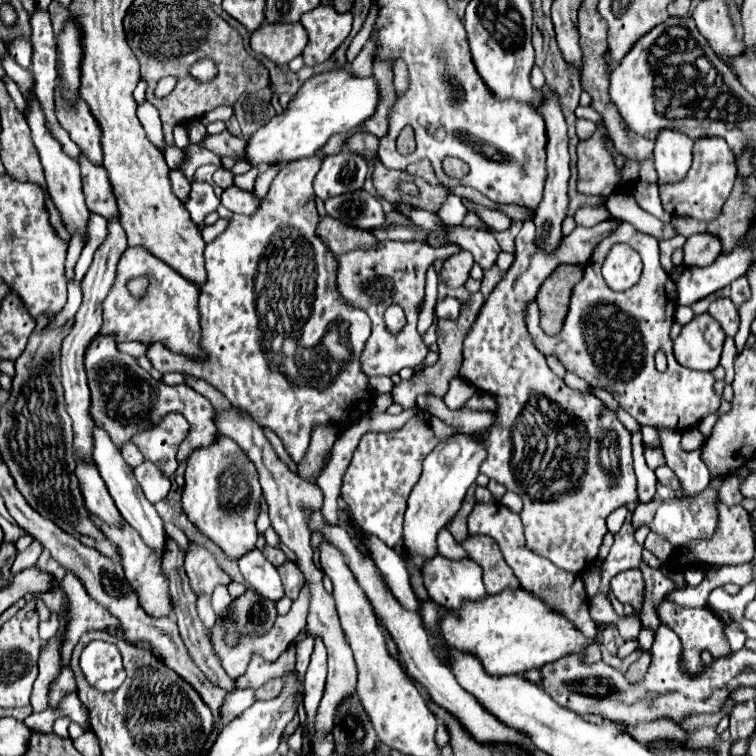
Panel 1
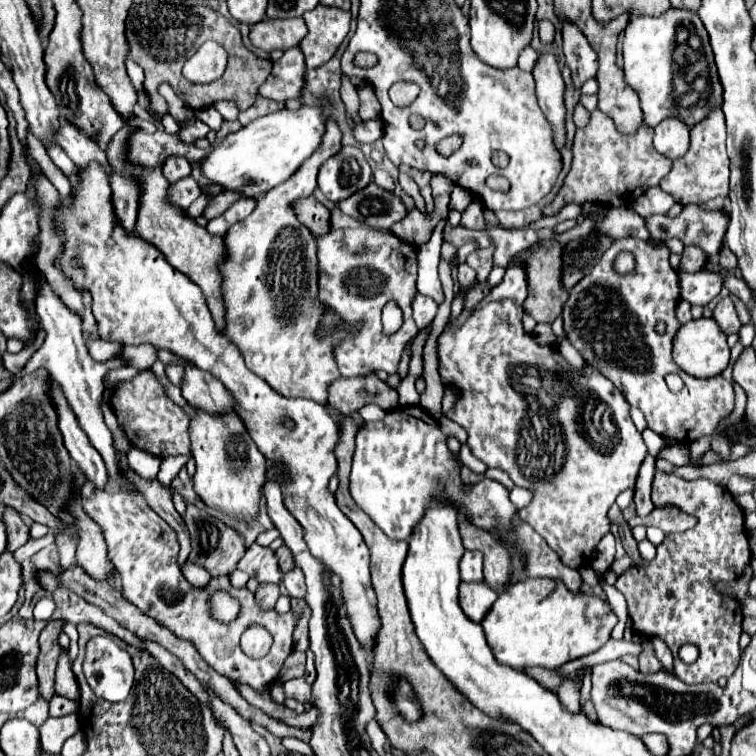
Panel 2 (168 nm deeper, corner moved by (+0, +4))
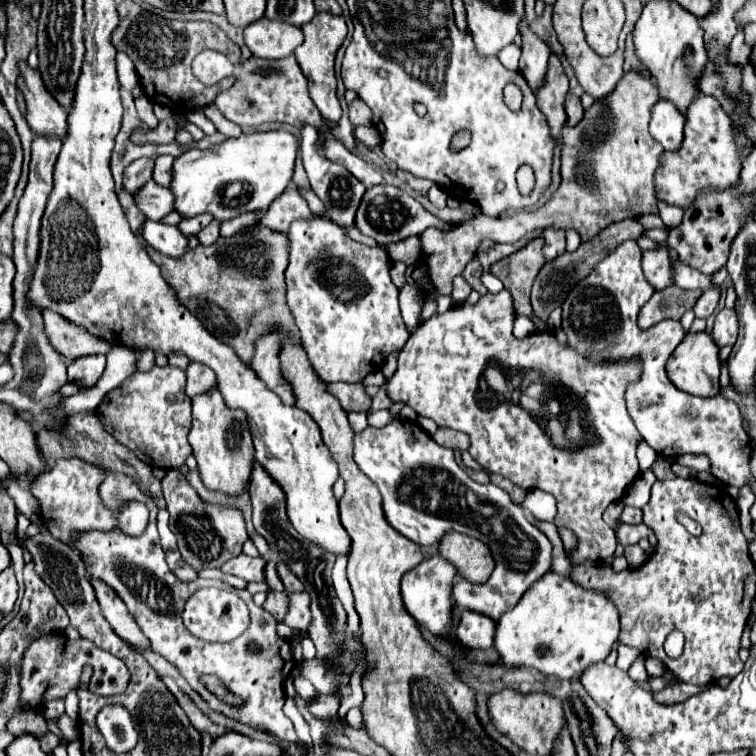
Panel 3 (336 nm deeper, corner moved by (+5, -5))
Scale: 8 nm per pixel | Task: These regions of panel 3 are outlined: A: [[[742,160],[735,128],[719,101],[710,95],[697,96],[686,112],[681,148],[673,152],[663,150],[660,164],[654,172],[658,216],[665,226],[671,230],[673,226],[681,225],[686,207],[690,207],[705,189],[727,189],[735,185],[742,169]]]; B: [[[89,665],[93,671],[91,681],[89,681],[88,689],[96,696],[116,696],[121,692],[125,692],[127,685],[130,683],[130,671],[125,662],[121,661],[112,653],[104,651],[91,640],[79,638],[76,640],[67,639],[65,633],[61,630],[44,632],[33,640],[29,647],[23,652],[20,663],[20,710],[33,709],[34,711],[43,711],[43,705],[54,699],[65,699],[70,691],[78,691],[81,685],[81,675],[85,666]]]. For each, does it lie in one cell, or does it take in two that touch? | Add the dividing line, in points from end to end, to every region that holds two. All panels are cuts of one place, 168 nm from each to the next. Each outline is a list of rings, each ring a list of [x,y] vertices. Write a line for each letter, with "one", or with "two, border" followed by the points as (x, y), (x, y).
A: two, border (658, 202), (661, 201), (685, 208)
B: one

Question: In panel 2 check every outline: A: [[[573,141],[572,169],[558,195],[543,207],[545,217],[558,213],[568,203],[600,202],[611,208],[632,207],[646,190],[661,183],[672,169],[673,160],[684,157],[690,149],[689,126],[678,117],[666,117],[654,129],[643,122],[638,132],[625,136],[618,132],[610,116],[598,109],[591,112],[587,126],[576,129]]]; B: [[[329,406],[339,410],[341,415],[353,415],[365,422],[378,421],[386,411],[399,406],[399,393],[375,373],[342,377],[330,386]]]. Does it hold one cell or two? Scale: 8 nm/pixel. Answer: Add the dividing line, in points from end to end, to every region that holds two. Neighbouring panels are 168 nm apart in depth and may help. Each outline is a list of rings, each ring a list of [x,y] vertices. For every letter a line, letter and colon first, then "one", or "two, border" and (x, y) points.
A: two, border (653, 129), (652, 145), (672, 161)
B: two, border (387, 410), (375, 403), (367, 403), (356, 415)

